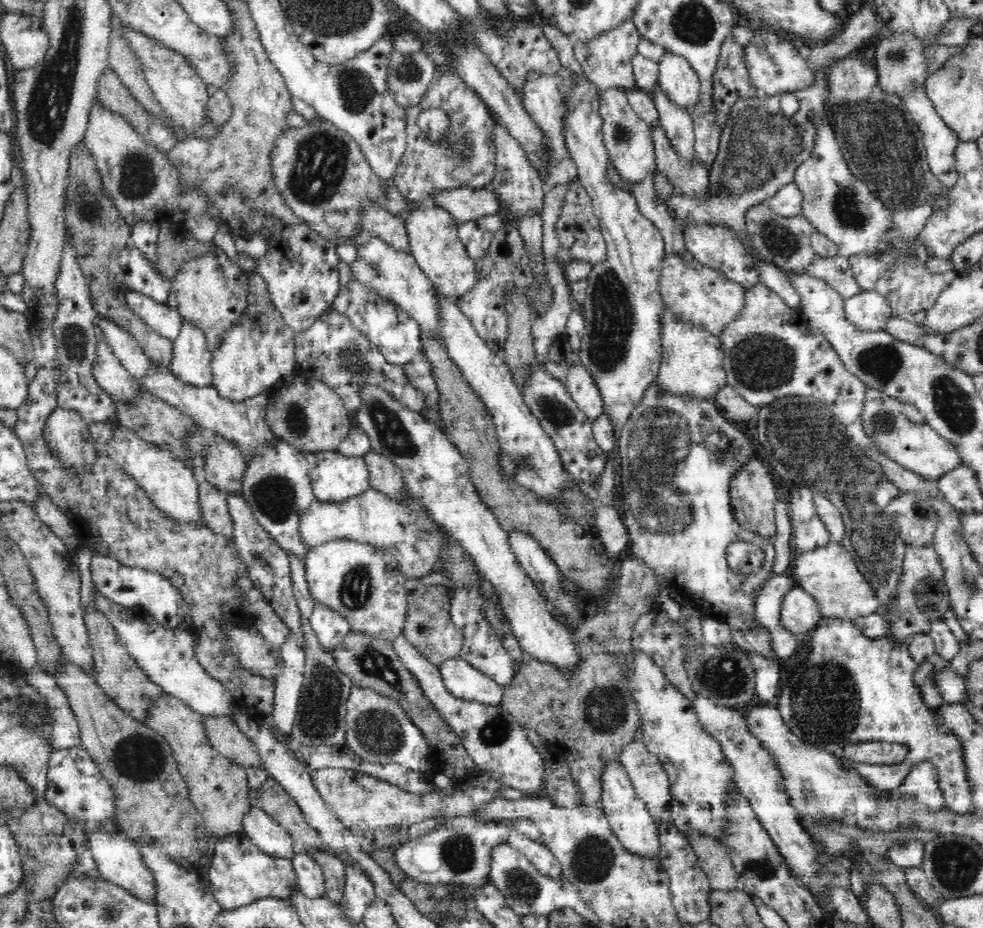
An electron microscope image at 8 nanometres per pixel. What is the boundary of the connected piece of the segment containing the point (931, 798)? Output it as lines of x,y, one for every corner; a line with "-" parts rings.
930,761
914,765
901,785
897,789
890,789
889,794
899,800
917,800
934,812
945,807
944,793
938,784
938,771
934,771
934,763

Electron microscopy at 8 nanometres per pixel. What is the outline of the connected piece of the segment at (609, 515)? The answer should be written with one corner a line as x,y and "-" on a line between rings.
601,507
595,516
595,533
601,539
606,554
622,556
626,554
629,534
620,517
620,512
613,507

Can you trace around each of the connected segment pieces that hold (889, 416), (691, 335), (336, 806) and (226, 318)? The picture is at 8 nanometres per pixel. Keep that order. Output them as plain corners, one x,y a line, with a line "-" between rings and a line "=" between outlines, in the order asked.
867,388
861,419
866,437
874,441
874,445
884,456
902,465
906,470
919,474
924,480
937,480
961,465
961,456
954,445
950,445
928,424
912,423
903,414
903,404
880,390
=
668,307
661,314
662,362
656,383
663,392
675,396
694,396
708,401
716,399
718,390
727,386
727,373
724,369
724,348
718,337
682,323
=
477,767
463,779
462,786
456,786
452,796
441,794
437,788
434,788
432,792
426,792
426,794
406,792
406,790
402,790
400,787
384,780
374,778
372,775
343,768
311,769
311,777
313,785
317,788
322,800
333,809
335,815
350,829
351,834
358,841
360,849
368,854
372,854
379,849
398,849
401,844
409,840
411,824
421,820
435,819
436,817
445,820
446,818
458,816
472,816
473,812
478,807
481,807
481,804
489,803
498,797
498,790
505,785
500,782
500,779
495,778
493,772
480,770
=
214,246
210,252
206,252
206,256
198,256
184,264
171,283
172,288
167,298
167,305
176,309
183,320
200,328
206,335
209,351
213,352
220,344
222,336
230,332
230,328
234,328
234,324
242,320
244,316
249,296
249,275
240,268
240,265
234,264
221,248

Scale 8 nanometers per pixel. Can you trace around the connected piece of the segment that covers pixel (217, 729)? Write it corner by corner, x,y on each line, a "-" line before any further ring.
204,716
202,718
206,736
210,744
222,755
245,769
253,766
263,768
258,749
241,731
241,728
228,716

